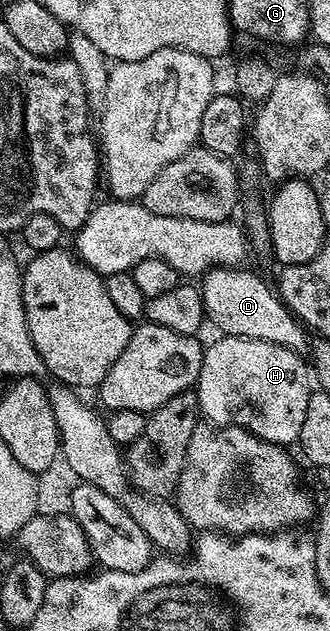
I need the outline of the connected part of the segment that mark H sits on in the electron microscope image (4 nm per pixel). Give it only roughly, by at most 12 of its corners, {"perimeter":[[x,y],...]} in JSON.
{"perimeter":[[255,338],[203,349],[207,423],[289,447],[304,428],[312,370]]}

